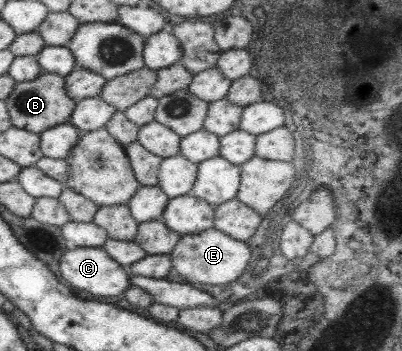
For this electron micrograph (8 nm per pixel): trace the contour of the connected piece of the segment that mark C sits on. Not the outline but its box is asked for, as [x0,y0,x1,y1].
[58,246,130,297]

